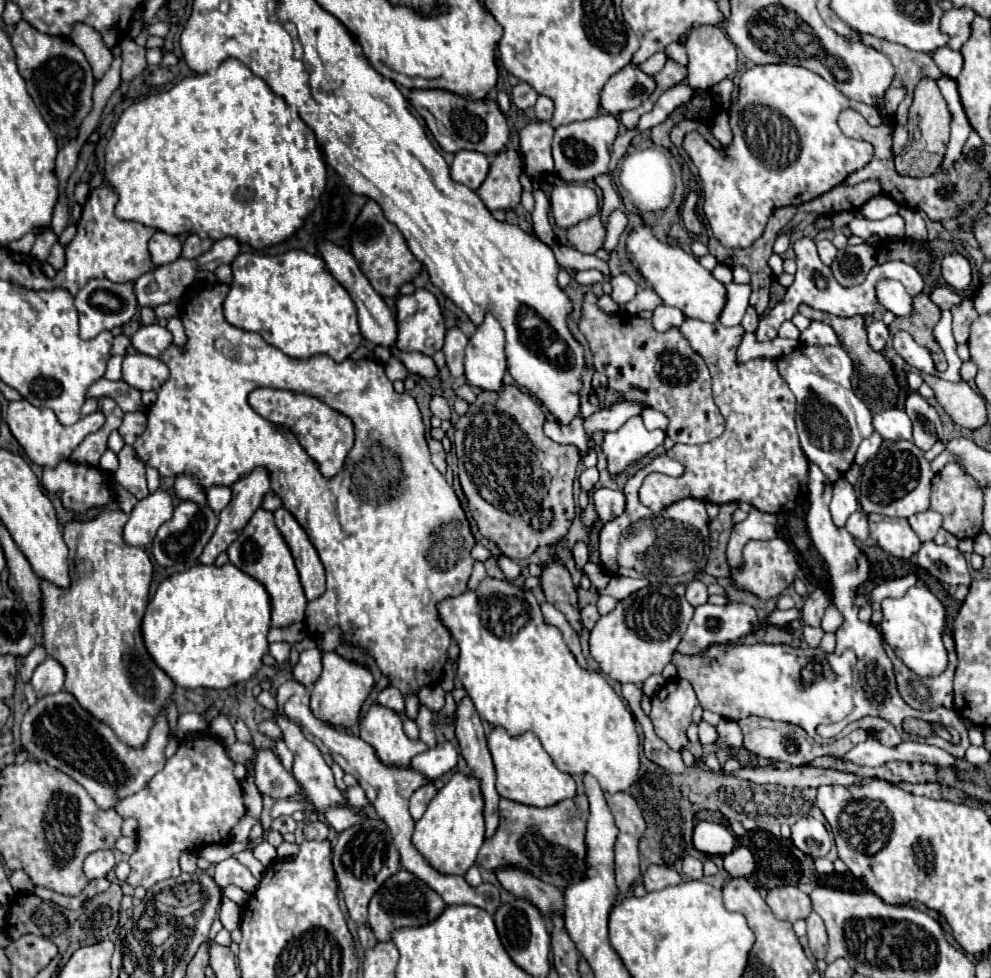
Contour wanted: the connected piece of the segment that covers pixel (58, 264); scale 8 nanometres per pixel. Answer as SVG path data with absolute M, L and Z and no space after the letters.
M55 243L55 245L53 245L51 255L49 255L47 263L51 263L51 265L55 267L55 271L63 269L63 265L65 265L65 249L63 249L59 243Z

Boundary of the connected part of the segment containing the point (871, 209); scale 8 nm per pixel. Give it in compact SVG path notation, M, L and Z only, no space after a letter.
M877 195L871 197L865 205L861 205L859 211L865 219L885 219L887 215L895 215L899 211L899 205L891 197Z

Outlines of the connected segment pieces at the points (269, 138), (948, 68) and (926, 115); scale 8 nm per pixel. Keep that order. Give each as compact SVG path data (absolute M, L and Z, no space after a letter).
M227 59L215 71L209 71L205 75L185 77L183 81L175 83L171 89L153 93L141 99L139 103L133 103L131 107L127 107L123 115L119 117L113 129L113 135L109 137L107 149L105 149L105 177L119 195L119 201L115 205L115 215L121 221L137 221L137 223L143 223L143 225L149 225L149 227L155 227L159 231L173 233L173 235L193 231L199 237L209 237L213 241L219 241L223 237L235 237L241 243L247 243L255 249L263 249L263 247L285 241L303 225L305 217L315 209L325 189L327 171L325 171L325 161L317 145L317 139L313 137L313 131L301 121L297 111L289 107L283 97L275 95L269 89L269 85L265 85L265 81L253 75L247 65L243 65L237 59Z
M941 47L941 49L935 49L931 57L937 63L937 67L941 69L941 73L945 73L945 75L949 75L953 79L961 73L963 57L961 57L959 51L951 51L949 47Z
M927 77L921 79L919 85L915 87L913 102L909 109L908 142L901 153L894 158L899 175L922 178L929 177L938 171L944 158L947 141L949 141L949 121L951 121L949 109L945 105L945 99L941 97L941 91L937 89L937 83Z

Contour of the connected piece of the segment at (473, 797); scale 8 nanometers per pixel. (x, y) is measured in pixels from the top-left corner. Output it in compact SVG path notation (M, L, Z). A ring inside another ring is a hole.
M455 773L451 781L435 795L425 815L417 821L413 833L413 845L421 857L443 875L465 875L471 865L475 865L477 853L485 841L485 821L483 821L483 801L477 779Z

